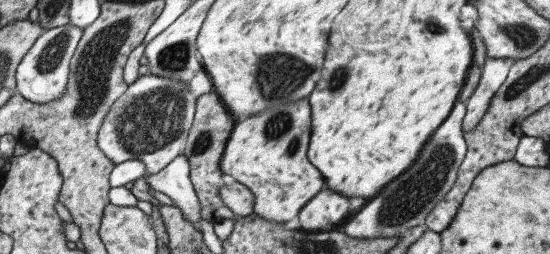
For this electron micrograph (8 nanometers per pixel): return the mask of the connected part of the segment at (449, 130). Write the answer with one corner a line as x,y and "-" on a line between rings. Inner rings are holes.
456,102
444,124
432,134
420,158
410,170
392,180
384,190
370,199
370,202
356,212
355,216
342,228
344,233
354,238
392,238
402,235
408,228
424,223
428,213
448,194
455,185
460,163
467,153
467,142
463,135
463,118
467,105

